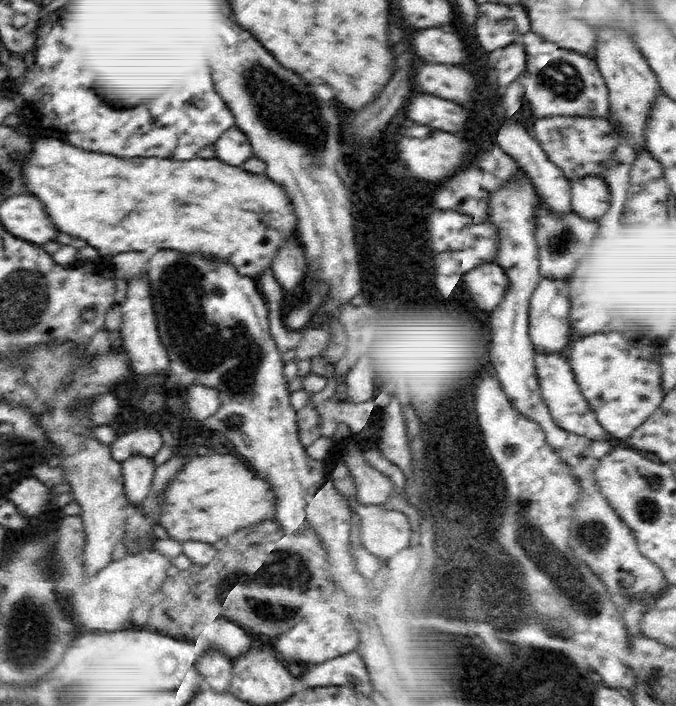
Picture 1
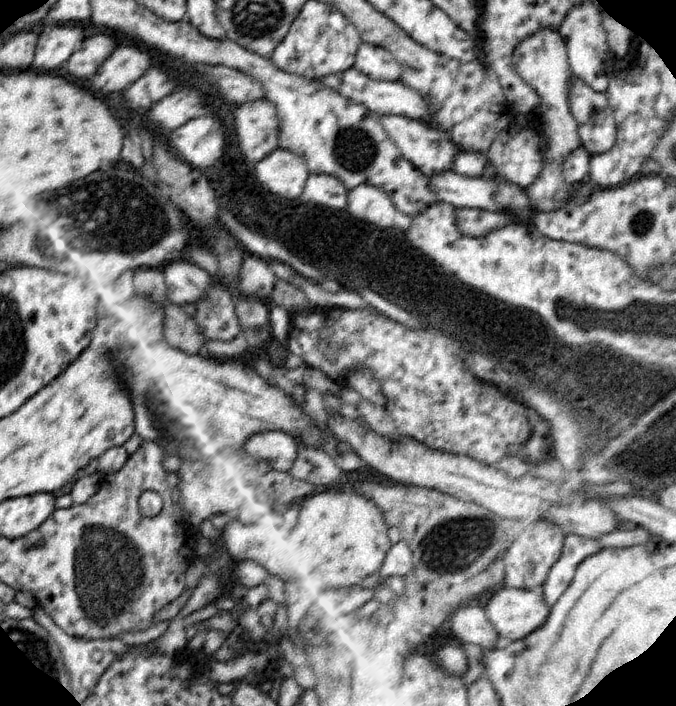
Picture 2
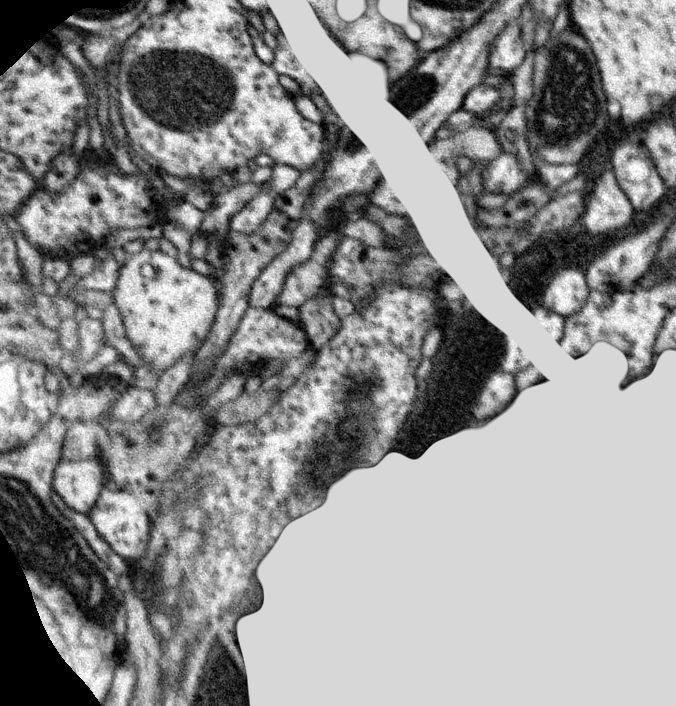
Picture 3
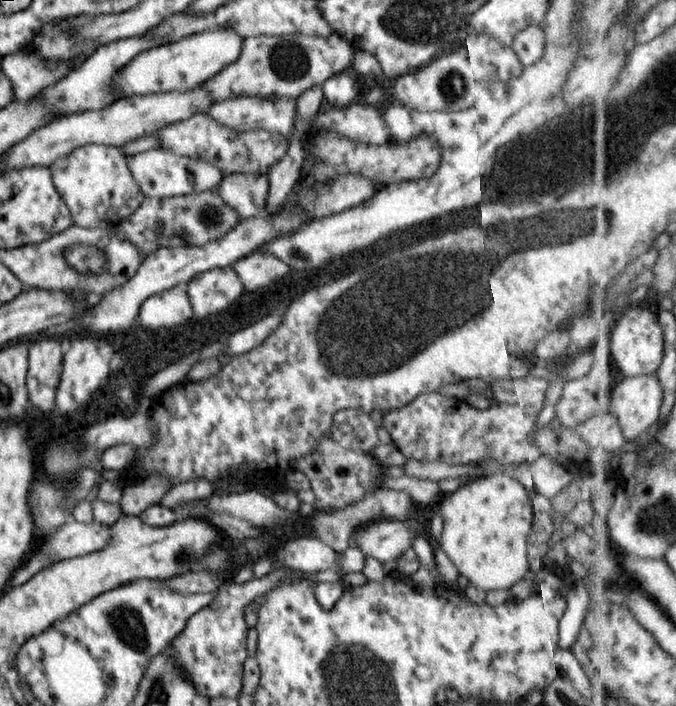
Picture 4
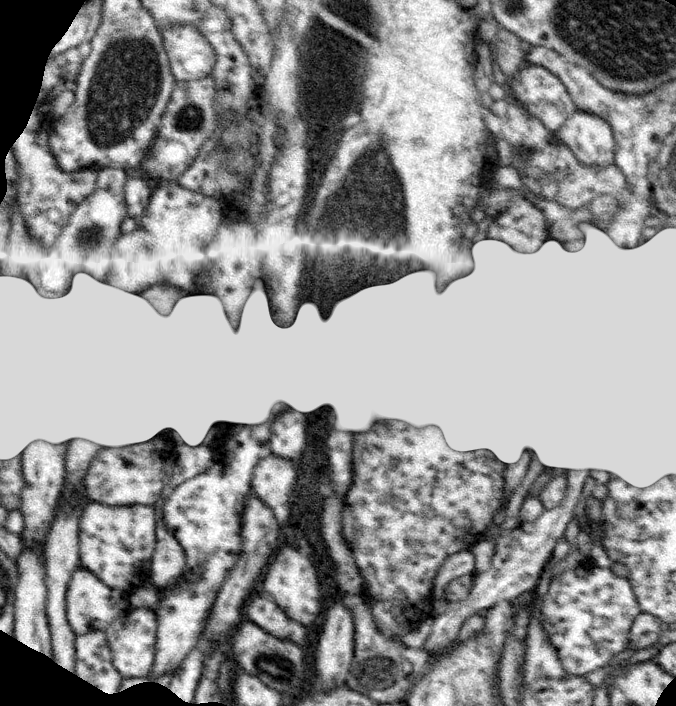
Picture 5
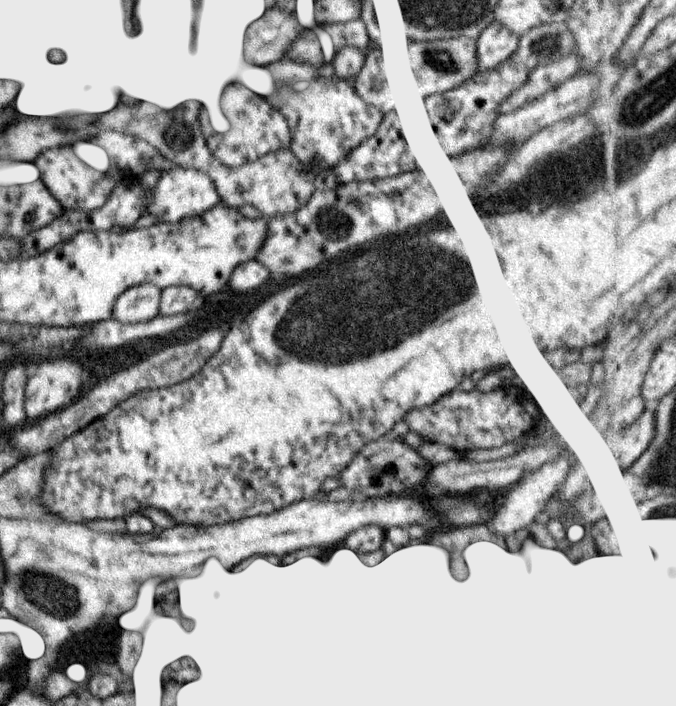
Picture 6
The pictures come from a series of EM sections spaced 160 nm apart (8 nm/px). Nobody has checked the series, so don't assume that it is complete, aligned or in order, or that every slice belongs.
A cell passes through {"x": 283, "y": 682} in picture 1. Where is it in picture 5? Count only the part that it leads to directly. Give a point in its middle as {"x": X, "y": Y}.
{"x": 590, "y": 137}

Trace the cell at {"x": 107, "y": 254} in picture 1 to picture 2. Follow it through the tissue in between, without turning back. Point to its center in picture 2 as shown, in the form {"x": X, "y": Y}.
{"x": 66, "y": 425}

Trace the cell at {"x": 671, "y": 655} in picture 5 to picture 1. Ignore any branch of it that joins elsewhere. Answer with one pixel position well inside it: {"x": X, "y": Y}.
{"x": 24, "y": 216}

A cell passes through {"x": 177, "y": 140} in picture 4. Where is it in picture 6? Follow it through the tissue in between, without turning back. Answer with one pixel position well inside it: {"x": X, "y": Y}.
{"x": 240, "y": 126}

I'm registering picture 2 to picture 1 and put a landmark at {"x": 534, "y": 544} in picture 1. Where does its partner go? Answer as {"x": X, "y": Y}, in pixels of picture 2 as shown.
{"x": 609, "y": 326}

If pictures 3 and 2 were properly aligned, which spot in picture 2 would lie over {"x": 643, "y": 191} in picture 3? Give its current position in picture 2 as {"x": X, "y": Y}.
{"x": 163, "y": 112}

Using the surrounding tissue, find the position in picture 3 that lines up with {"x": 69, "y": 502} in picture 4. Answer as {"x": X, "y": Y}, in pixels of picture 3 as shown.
{"x": 551, "y": 58}

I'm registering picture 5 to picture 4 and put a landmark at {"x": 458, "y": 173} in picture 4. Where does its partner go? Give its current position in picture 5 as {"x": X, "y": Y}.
{"x": 271, "y": 151}

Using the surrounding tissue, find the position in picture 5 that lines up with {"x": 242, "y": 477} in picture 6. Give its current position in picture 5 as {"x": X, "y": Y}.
{"x": 472, "y": 481}

